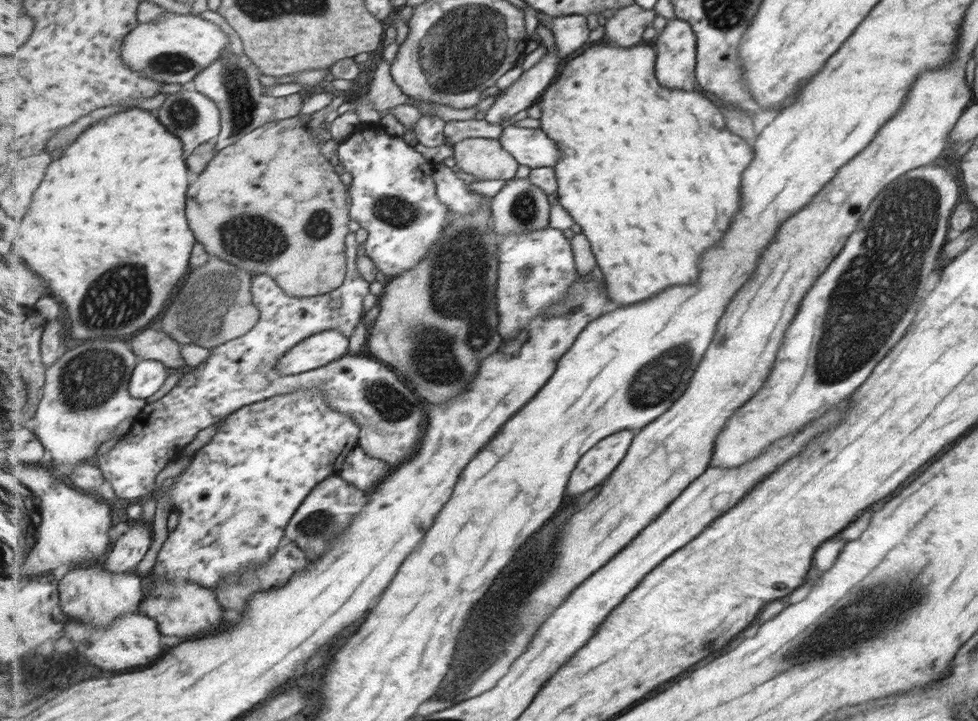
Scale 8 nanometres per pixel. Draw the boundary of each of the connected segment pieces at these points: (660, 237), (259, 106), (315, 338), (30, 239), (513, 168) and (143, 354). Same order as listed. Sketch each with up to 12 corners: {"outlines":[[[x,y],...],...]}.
{"outlines":[[[658,53],[542,96],[559,203],[611,300],[697,280],[751,148]],[[223,52],[191,83],[222,113],[217,151],[297,117],[299,93],[274,97],[244,54]],[[318,332],[279,362],[282,373],[303,374],[341,359],[349,338]],[[87,128],[13,254],[71,334],[135,336],[191,271],[184,142]],[[466,138],[455,168],[479,181],[509,181],[519,162],[499,139]],[[157,330],[130,342],[140,360],[186,367],[182,344]]]}

